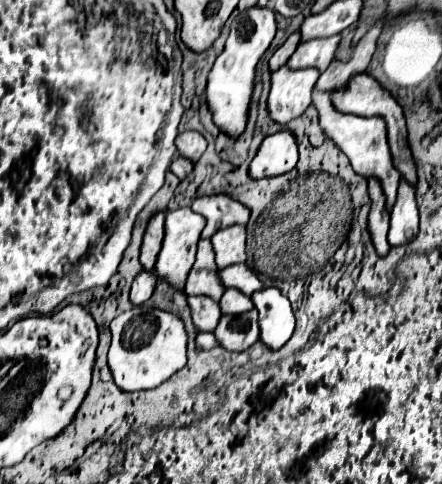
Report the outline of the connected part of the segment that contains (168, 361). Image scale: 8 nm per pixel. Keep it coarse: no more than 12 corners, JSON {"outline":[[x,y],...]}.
{"outline":[[148,306],[114,318],[108,366],[126,392],[186,366],[186,326]]}

